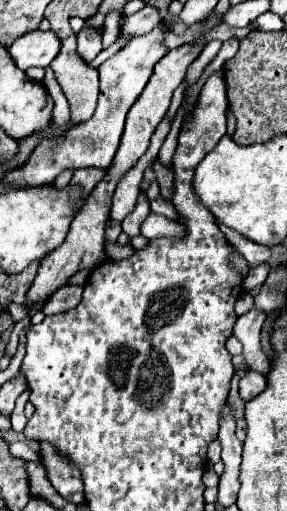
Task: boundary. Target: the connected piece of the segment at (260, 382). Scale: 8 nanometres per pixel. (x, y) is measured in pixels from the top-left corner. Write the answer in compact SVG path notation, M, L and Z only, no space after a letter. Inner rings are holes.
M248 371L242 379L240 379L240 397L250 401L252 397L256 397L258 393L262 393L266 389L266 377L262 373L256 371Z

